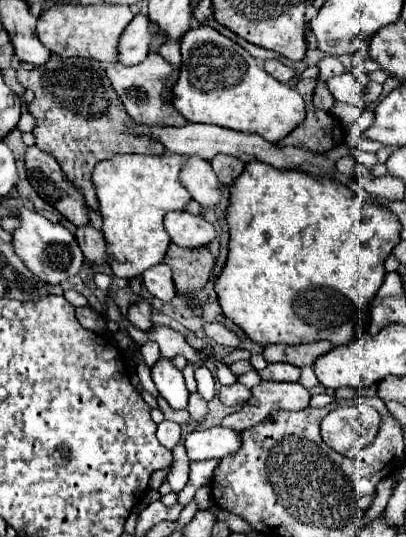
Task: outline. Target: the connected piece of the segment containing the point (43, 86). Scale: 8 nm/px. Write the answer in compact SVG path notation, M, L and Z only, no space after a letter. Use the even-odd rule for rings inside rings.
M52 55L50 63L44 67L28 67L26 63L20 63L18 81L24 85L24 89L34 91L34 101L30 103L28 111L38 121L32 131L36 135L36 145L60 163L68 181L72 181L84 193L88 207L94 211L100 211L100 203L94 195L94 187L90 185L92 171L98 161L112 159L112 153L166 153L160 141L132 133L136 121L128 117L98 61L80 57L62 59Z

